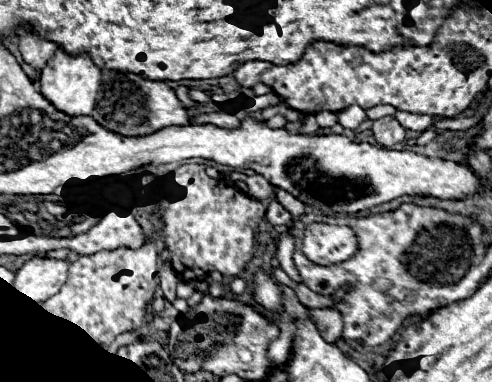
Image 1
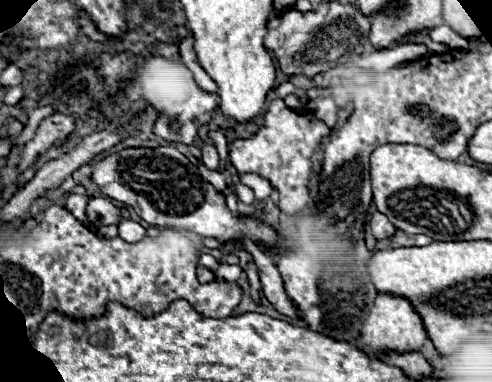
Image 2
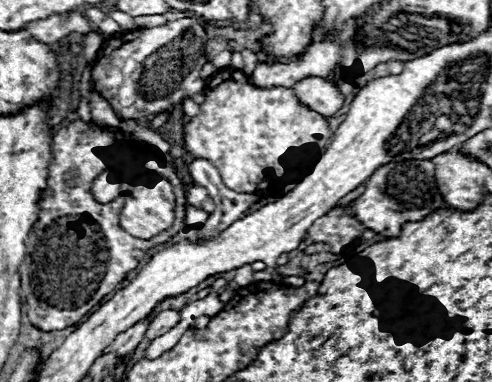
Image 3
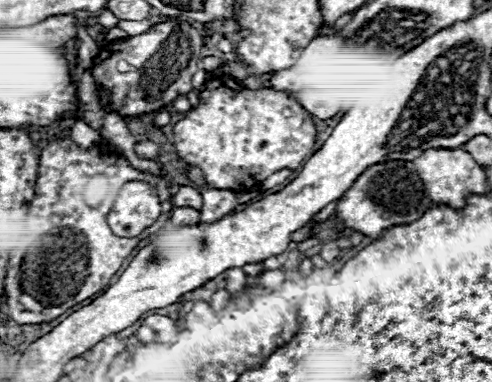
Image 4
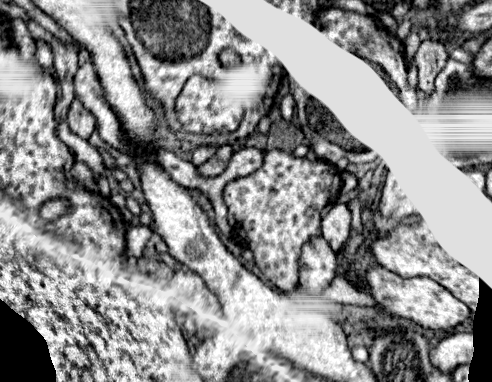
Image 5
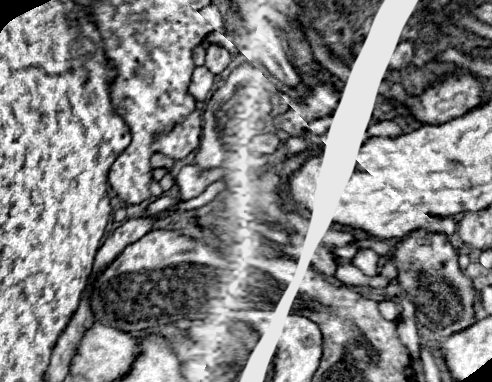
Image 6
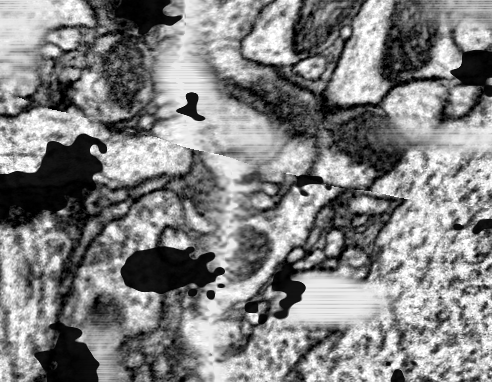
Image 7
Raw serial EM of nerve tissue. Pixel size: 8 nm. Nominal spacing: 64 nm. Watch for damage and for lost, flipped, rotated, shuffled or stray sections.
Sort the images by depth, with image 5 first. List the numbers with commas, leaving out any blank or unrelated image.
5, 3, 4, 1, 7, 2, 6

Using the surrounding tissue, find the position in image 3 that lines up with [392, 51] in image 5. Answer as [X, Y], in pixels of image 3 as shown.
[131, 43]

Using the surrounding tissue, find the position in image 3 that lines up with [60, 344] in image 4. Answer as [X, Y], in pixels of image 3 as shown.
[81, 349]

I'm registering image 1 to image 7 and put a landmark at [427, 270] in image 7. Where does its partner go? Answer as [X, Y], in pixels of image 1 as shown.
[202, 22]

